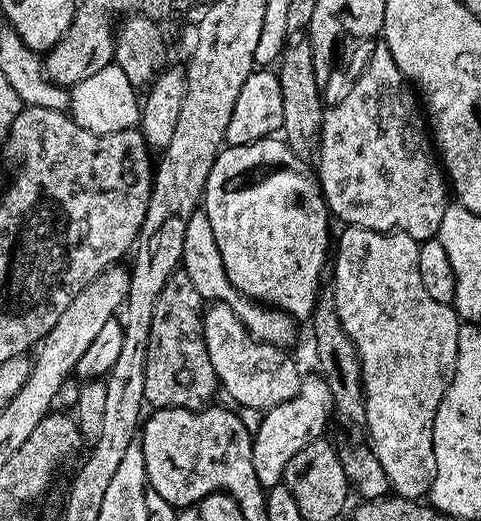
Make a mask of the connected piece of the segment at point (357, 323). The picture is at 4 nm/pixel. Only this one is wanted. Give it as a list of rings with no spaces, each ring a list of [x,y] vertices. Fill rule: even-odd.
[[[351,226],[343,229],[340,241],[334,244],[334,268],[336,273],[332,276],[332,292],[330,298],[336,303],[338,316],[342,322],[342,328],[346,330],[348,337],[354,342],[356,353],[360,359],[360,369],[364,379],[364,397],[366,398],[366,431],[372,435],[370,447],[372,452],[382,462],[382,470],[386,470],[386,478],[391,491],[395,495],[407,500],[420,500],[427,497],[432,491],[434,478],[436,477],[436,463],[434,462],[434,418],[438,414],[438,406],[446,394],[446,390],[452,385],[456,359],[458,358],[458,334],[462,323],[456,315],[456,309],[452,304],[434,302],[430,294],[426,294],[426,286],[422,286],[422,274],[418,274],[418,254],[420,244],[414,238],[410,238],[405,232],[375,232],[365,228],[354,228]]]

